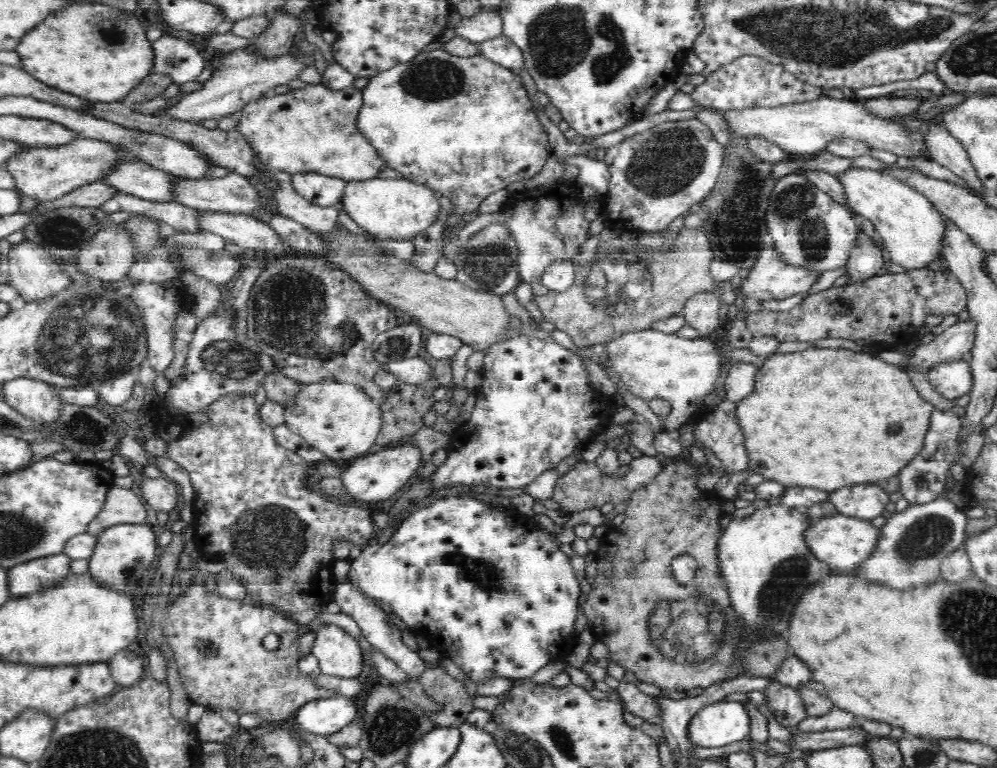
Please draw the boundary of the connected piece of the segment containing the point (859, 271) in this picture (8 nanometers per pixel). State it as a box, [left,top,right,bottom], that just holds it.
[846,232,883,282]

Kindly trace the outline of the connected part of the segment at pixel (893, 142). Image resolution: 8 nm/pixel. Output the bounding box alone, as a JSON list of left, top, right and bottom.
[723,95,928,156]

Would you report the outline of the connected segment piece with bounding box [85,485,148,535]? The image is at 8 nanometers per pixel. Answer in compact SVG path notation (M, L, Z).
M112 486L106 495L105 505L96 518L85 528L88 534L99 535L105 528L122 523L144 523L148 512L140 496L128 488Z

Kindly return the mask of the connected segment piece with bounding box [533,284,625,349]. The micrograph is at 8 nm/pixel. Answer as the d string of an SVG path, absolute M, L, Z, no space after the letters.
M574 284L562 292L549 290L545 295L535 296L533 301L540 309L544 321L552 322L555 328L565 332L580 349L590 348L595 344L608 344L611 340L625 334L625 331L612 332L612 326L604 326L604 320L606 320L604 312L602 310L598 312L598 308L594 308L594 304L588 302L588 298L584 296L584 284Z

